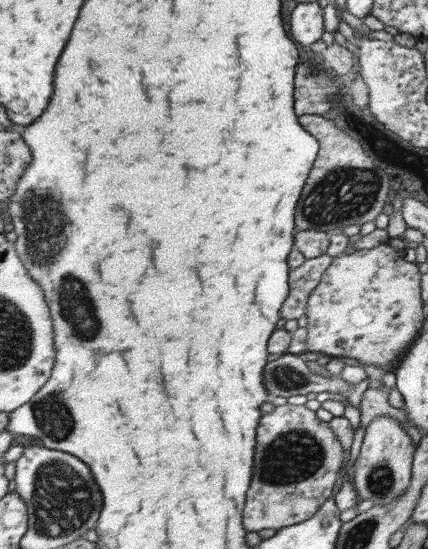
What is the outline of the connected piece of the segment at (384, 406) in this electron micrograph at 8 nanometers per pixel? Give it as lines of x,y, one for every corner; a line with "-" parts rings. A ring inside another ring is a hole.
382,386
373,389
366,388
359,402
360,419
359,425
365,427
377,415
389,415
390,417
402,417
402,411
388,404
387,395
391,388

